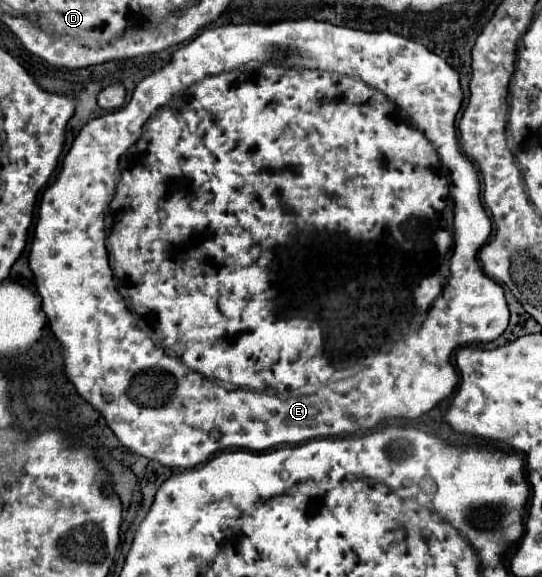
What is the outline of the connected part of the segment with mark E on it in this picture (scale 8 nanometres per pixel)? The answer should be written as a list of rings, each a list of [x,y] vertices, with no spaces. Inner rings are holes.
[[[306,18],[306,20],[288,20],[288,22],[274,22],[274,24],[238,24],[238,26],[234,26],[234,24],[230,24],[230,26],[216,26],[216,28],[206,28],[206,30],[204,30],[204,32],[200,32],[200,34],[198,34],[198,36],[196,36],[196,38],[194,38],[194,40],[192,40],[192,42],[188,42],[188,44],[184,44],[184,46],[180,46],[180,48],[178,48],[178,50],[176,50],[176,52],[174,52],[174,54],[172,54],[172,60],[170,60],[170,62],[168,62],[168,64],[166,64],[166,66],[164,66],[164,68],[160,68],[160,70],[158,70],[158,72],[154,72],[154,74],[150,74],[150,76],[146,76],[146,78],[144,78],[144,80],[142,80],[142,82],[138,82],[138,86],[136,86],[136,88],[134,88],[134,94],[132,94],[132,98],[130,98],[130,102],[128,102],[128,104],[124,104],[124,106],[122,106],[122,108],[120,108],[120,110],[114,110],[114,112],[108,112],[108,113],[106,113],[106,114],[104,114],[104,115],[102,115],[102,116],[98,116],[98,118],[94,118],[94,120],[90,120],[90,122],[88,122],[88,123],[87,123],[87,124],[86,124],[86,125],[85,125],[85,126],[84,126],[84,127],[83,127],[83,128],[82,128],[82,129],[81,129],[81,130],[80,130],[80,132],[78,132],[78,136],[76,136],[76,138],[74,138],[74,142],[72,142],[72,146],[70,146],[70,150],[68,150],[68,154],[66,154],[66,156],[64,156],[64,160],[62,160],[62,166],[60,166],[60,172],[58,172],[58,176],[56,176],[56,180],[54,180],[54,184],[52,184],[52,186],[48,186],[48,188],[46,188],[46,190],[44,190],[44,192],[42,192],[42,200],[40,200],[40,208],[38,208],[38,220],[36,220],[36,228],[34,228],[34,238],[32,238],[32,246],[30,246],[30,256],[28,256],[28,262],[30,262],[30,270],[32,270],[32,272],[34,272],[34,284],[36,284],[36,290],[38,290],[38,294],[40,294],[40,296],[42,296],[42,310],[44,310],[44,312],[46,312],[46,316],[48,316],[48,322],[50,322],[50,328],[52,328],[52,332],[54,332],[54,336],[56,336],[56,340],[58,340],[58,342],[60,342],[60,346],[62,346],[62,350],[64,350],[64,352],[62,352],[62,354],[64,354],[64,374],[66,374],[66,378],[68,378],[68,380],[70,380],[70,382],[72,382],[72,384],[74,384],[74,388],[76,388],[76,392],[78,392],[78,394],[80,394],[80,396],[82,396],[82,398],[84,398],[84,400],[86,400],[86,402],[88,402],[88,404],[92,404],[92,408],[94,408],[94,410],[98,410],[98,412],[100,412],[100,414],[102,414],[102,416],[104,416],[104,420],[106,420],[106,424],[108,424],[108,428],[110,428],[110,430],[112,430],[112,432],[114,432],[114,434],[116,434],[116,438],[118,438],[118,440],[120,440],[120,442],[122,442],[122,444],[124,444],[124,446],[126,446],[126,448],[128,448],[128,450],[132,450],[132,452],[136,452],[136,454],[140,454],[140,456],[144,456],[144,458],[148,458],[148,460],[156,460],[156,462],[160,462],[160,464],[162,464],[162,466],[170,466],[170,468],[194,468],[194,466],[198,466],[198,464],[202,464],[202,462],[206,462],[206,460],[208,460],[208,458],[210,458],[210,456],[212,456],[212,454],[214,454],[214,452],[222,452],[222,450],[228,450],[228,448],[246,448],[246,450],[256,450],[256,452],[264,452],[264,450],[270,450],[270,448],[276,448],[276,446],[280,446],[280,444],[300,444],[300,442],[306,442],[306,440],[312,440],[312,438],[326,438],[326,436],[328,436],[328,438],[342,438],[342,436],[352,436],[352,434],[356,434],[356,432],[360,432],[360,430],[372,430],[372,428],[376,428],[376,426],[378,426],[378,424],[380,424],[380,422],[384,422],[384,420],[390,420],[390,418],[408,418],[408,420],[414,420],[414,418],[418,418],[418,416],[422,416],[422,414],[426,414],[426,412],[428,412],[428,410],[432,410],[432,408],[434,408],[434,406],[436,406],[436,404],[438,404],[438,402],[440,402],[440,400],[444,400],[444,398],[448,398],[448,397],[450,397],[450,396],[451,396],[451,395],[452,395],[452,394],[453,394],[453,393],[454,393],[454,391],[455,391],[455,389],[456,389],[456,387],[457,387],[457,386],[458,386],[458,383],[459,383],[459,376],[458,376],[458,373],[457,373],[457,371],[456,371],[456,368],[455,368],[455,367],[454,367],[454,366],[452,366],[452,364],[450,364],[450,354],[452,354],[452,350],[454,350],[454,348],[458,348],[458,346],[462,346],[462,344],[476,344],[476,342],[490,342],[490,340],[496,340],[496,338],[498,338],[498,336],[500,336],[500,334],[502,334],[502,332],[504,332],[504,330],[506,330],[506,326],[508,326],[508,318],[510,318],[510,314],[508,314],[508,304],[506,304],[506,300],[504,300],[504,290],[502,290],[502,286],[500,286],[500,284],[498,284],[498,282],[494,282],[494,280],[492,280],[492,278],[490,278],[490,276],[486,276],[486,274],[484,274],[484,272],[482,272],[482,268],[480,268],[480,264],[478,264],[478,250],[480,250],[480,248],[482,248],[482,246],[484,246],[484,244],[486,244],[486,240],[488,240],[488,236],[490,236],[490,232],[492,232],[492,224],[490,224],[490,218],[488,218],[488,214],[486,214],[486,210],[484,210],[484,208],[482,208],[482,202],[480,202],[480,182],[478,182],[478,172],[476,172],[476,168],[474,168],[474,164],[472,164],[472,162],[470,162],[470,160],[468,160],[468,158],[466,158],[466,156],[464,156],[464,154],[462,154],[462,150],[460,150],[460,144],[458,144],[458,138],[456,138],[456,126],[454,126],[454,122],[456,122],[456,112],[458,112],[458,110],[460,110],[460,106],[462,106],[462,98],[464,98],[464,94],[462,94],[462,88],[460,88],[460,80],[458,80],[458,72],[456,72],[456,70],[454,70],[454,68],[450,68],[450,66],[448,66],[448,64],[446,64],[446,62],[444,62],[444,60],[442,60],[442,58],[440,58],[440,56],[436,56],[436,54],[432,54],[432,52],[430,52],[430,50],[426,50],[426,48],[424,48],[424,46],[422,46],[422,44],[418,44],[418,42],[414,42],[414,40],[406,40],[406,38],[402,38],[402,36],[398,36],[398,34],[392,34],[392,32],[362,32],[362,30],[352,30],[352,28],[346,28],[346,26],[334,26],[334,24],[328,24],[328,22],[318,22],[318,20],[312,20],[312,18]],[[250,60],[258,60],[258,62],[256,62],[256,63],[255,63],[255,62],[254,62],[254,64],[253,64],[253,65],[251,65],[251,66],[244,66],[244,64],[248,64],[248,62],[250,62]],[[178,130],[182,130],[182,134],[186,134],[186,138],[194,138],[194,142],[182,142],[182,138],[178,138]],[[450,196],[452,196],[452,202],[454,202],[454,224],[452,224],[452,228],[454,228],[454,240],[452,240],[452,230],[450,230],[450,218],[452,218],[452,208],[450,208]],[[107,236],[108,236],[108,242],[110,242],[110,254],[112,254],[112,269],[111,269],[111,267],[110,267],[110,264],[109,264],[109,261],[108,261],[108,260],[109,260],[109,259],[108,259],[108,257],[109,257],[109,252],[108,252],[108,250],[107,250],[107,248],[106,248],[106,245],[107,245]],[[404,240],[406,240],[406,242],[408,242],[408,248],[402,248],[402,244],[398,244],[398,254],[396,254],[396,244],[394,244],[394,242],[404,242]],[[384,242],[386,242],[386,244],[388,244],[388,246],[390,246],[390,242],[392,242],[392,246],[394,246],[394,248],[388,248],[388,250],[390,250],[390,252],[388,252],[388,254],[386,254],[386,252],[380,252],[380,250],[382,250],[382,244],[384,244]],[[450,250],[452,250],[452,258],[450,258],[450,278],[448,278],[448,280],[446,280],[446,286],[444,286],[444,292],[442,292],[442,294],[440,294],[440,298],[438,298],[438,300],[435,300],[435,301],[434,301],[434,302],[433,302],[433,303],[432,303],[432,306],[430,306],[430,308],[428,308],[428,310],[426,310],[426,312],[418,312],[418,308],[416,308],[416,306],[414,306],[414,304],[412,304],[412,290],[414,290],[414,288],[416,288],[416,282],[418,282],[418,278],[420,278],[420,276],[426,276],[426,274],[434,274],[434,272],[438,272],[438,270],[440,270],[440,266],[442,266],[442,262],[444,262],[444,260],[446,260],[446,258],[444,258],[444,256],[446,256],[446,254],[448,254],[448,252],[450,252]],[[278,290],[282,290],[282,296],[280,296],[280,298],[282,298],[282,306],[286,306],[286,307],[285,307],[285,308],[284,308],[284,309],[283,309],[283,308],[282,308],[282,306],[274,306],[274,298],[278,298]],[[346,294],[360,294],[360,314],[346,314]],[[132,310],[134,310],[134,312],[136,312],[136,314],[138,314],[138,316],[140,316],[140,318],[142,318],[142,320],[144,320],[144,322],[146,322],[146,324],[148,324],[148,328],[150,328],[150,330],[152,330],[152,340],[154,340],[154,342],[158,342],[158,344],[160,344],[160,346],[162,346],[162,348],[164,348],[164,350],[170,350],[170,352],[174,352],[174,354],[176,354],[176,356],[180,356],[180,360],[182,360],[182,362],[184,362],[184,364],[186,364],[186,366],[188,366],[188,368],[190,368],[190,370],[186,370],[186,366],[182,366],[182,362],[178,362],[178,358],[166,358],[166,354],[162,354],[162,350],[158,350],[158,346],[154,346],[154,342],[153,342],[153,341],[152,341],[152,340],[151,340],[151,337],[150,337],[150,333],[147,333],[147,332],[146,332],[146,331],[144,331],[144,330],[141,330],[141,329],[140,329],[140,328],[138,328],[138,326],[137,326],[137,318],[136,318],[136,317],[135,317],[135,316],[136,316],[136,315],[135,315],[135,313],[132,313]],[[342,318],[346,318],[346,330],[342,330],[342,334],[347,334],[347,337],[351,337],[351,334],[354,334],[354,336],[356,336],[356,338],[358,338],[358,340],[356,340],[356,341],[355,341],[355,340],[353,340],[353,339],[352,339],[352,340],[351,340],[351,338],[349,338],[349,339],[350,339],[350,340],[349,340],[349,341],[347,341],[347,342],[343,342],[343,341],[338,341],[338,326],[342,326]],[[202,376],[206,376],[206,378],[214,378],[214,380],[220,380],[220,382],[226,382],[226,384],[232,384],[232,386],[236,386],[236,390],[226,390],[226,388],[224,388],[224,386],[222,386],[222,384],[218,384],[218,382],[214,382],[214,380],[206,380],[206,378],[202,378]]]

